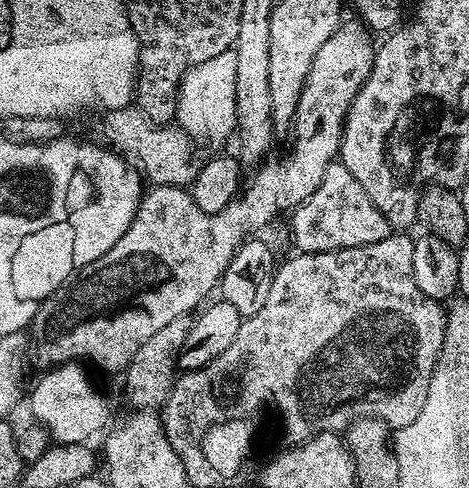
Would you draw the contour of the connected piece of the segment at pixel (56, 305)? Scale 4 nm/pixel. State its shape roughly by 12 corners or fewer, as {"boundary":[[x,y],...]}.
{"boundary":[[342,19],[311,62],[286,160],[216,214],[142,195],[123,238],[36,305],[45,366],[124,373],[315,192],[373,69]]}

